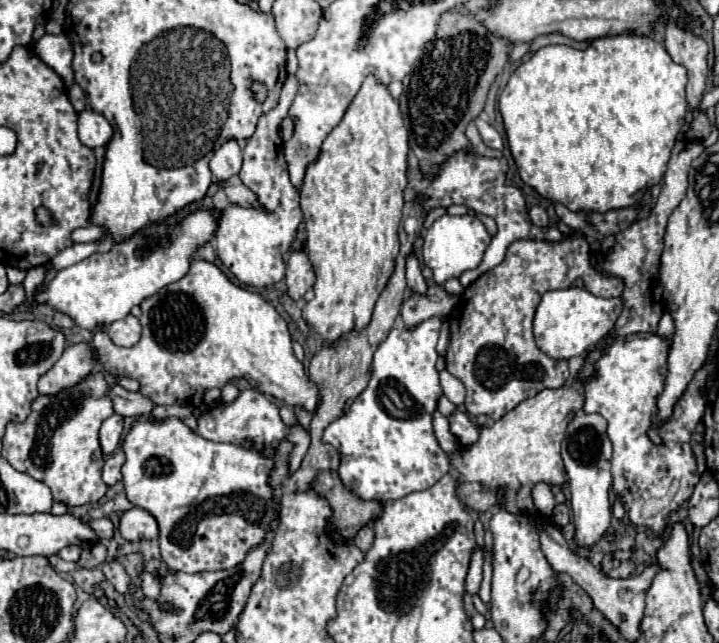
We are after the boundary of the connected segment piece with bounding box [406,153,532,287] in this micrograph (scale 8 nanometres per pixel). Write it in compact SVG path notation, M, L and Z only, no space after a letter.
M456 153L454 157L450 157L442 165L440 175L432 181L424 179L414 163L410 165L410 171L408 171L410 181L406 187L406 201L416 199L418 195L424 195L428 211L434 207L466 205L466 207L474 209L476 213L494 217L498 223L498 233L492 237L492 245L488 247L482 263L474 271L466 271L460 275L460 283L464 287L474 283L474 279L478 279L482 273L486 273L492 267L496 267L498 263L502 263L502 259L506 257L506 249L512 241L532 237L530 235L532 223L530 223L530 217L526 213L526 207L524 207L524 197L520 195L518 189L506 187L506 171L508 171L508 165L504 163L504 157L502 159L488 159L488 157L476 157L472 153Z

